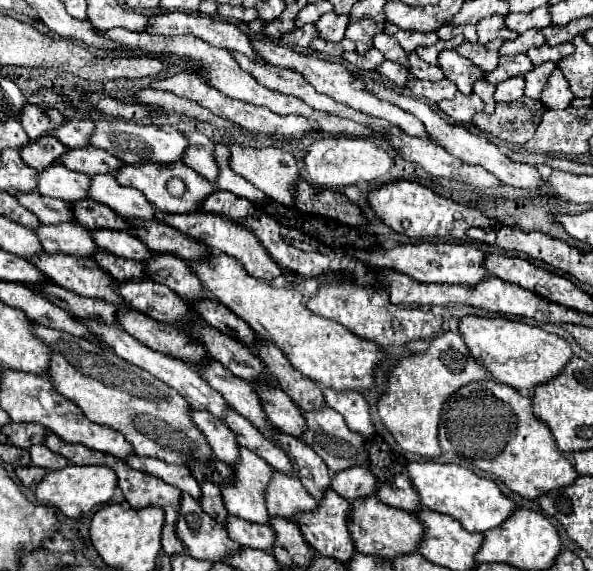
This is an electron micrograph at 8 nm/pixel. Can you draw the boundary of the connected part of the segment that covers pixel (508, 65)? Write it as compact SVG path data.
M522 53L510 55L510 57L500 57L496 71L486 73L486 81L490 81L492 85L498 85L510 77L524 77L532 67L534 67L532 61L528 61L528 57Z

